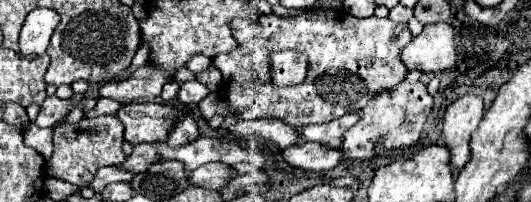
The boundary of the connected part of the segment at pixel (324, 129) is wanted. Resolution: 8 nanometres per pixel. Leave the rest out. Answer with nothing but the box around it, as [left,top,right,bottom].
[300,112,358,148]

